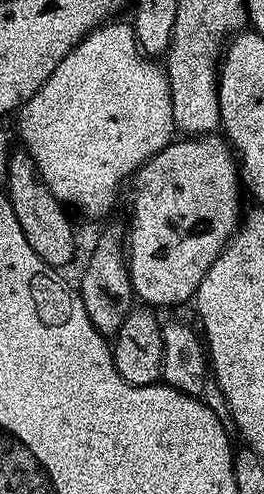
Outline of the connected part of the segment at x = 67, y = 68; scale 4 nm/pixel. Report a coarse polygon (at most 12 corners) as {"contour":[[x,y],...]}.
{"contour":[[134,25],[89,31],[17,111],[64,207],[101,217],[177,134]]}

